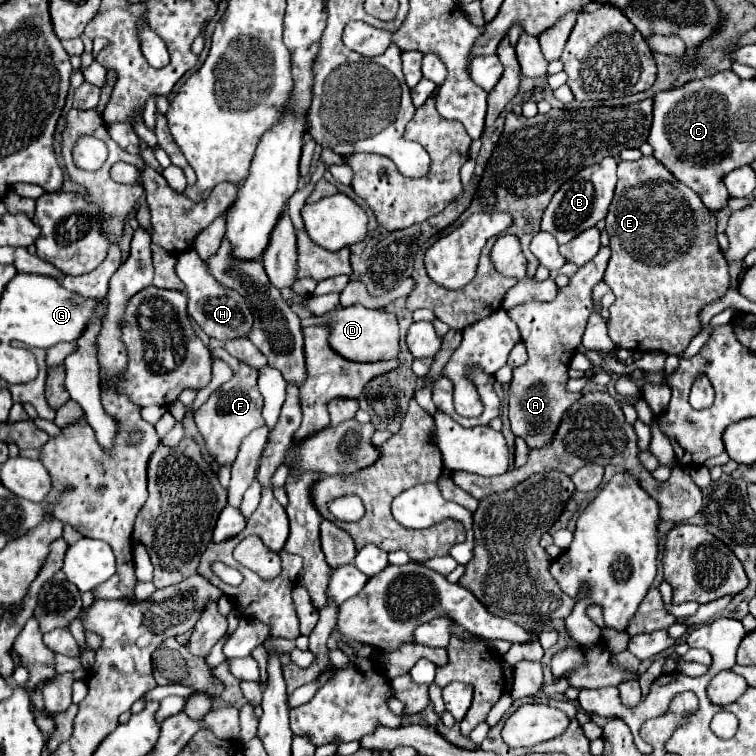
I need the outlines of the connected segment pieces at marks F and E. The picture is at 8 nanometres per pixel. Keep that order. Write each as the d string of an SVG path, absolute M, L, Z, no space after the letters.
M215 348L211 352L213 358L221 358L223 362L229 364L229 368L233 370L233 378L229 382L225 382L219 390L215 390L209 400L193 414L195 416L195 424L207 444L207 450L219 460L219 464L227 464L233 462L237 456L237 448L241 444L241 440L255 428L265 426L263 416L261 416L261 408L263 408L263 398L257 390L257 370L235 360L233 356L229 356L225 352L225 348Z
M643 156L637 162L619 162L617 176L619 182L607 214L611 260L603 278L617 298L609 308L609 338L617 348L631 352L661 350L665 354L679 354L699 332L697 312L705 304L721 298L731 284L727 260L715 238L715 216L705 208L701 198L675 180L655 156Z

